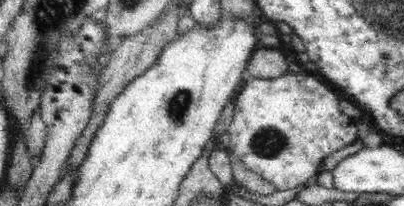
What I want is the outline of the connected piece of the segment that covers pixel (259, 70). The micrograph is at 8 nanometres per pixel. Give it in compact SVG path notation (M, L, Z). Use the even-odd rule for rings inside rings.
M257 48L249 57L246 70L248 75L271 80L283 76L288 70L285 56L277 48Z

